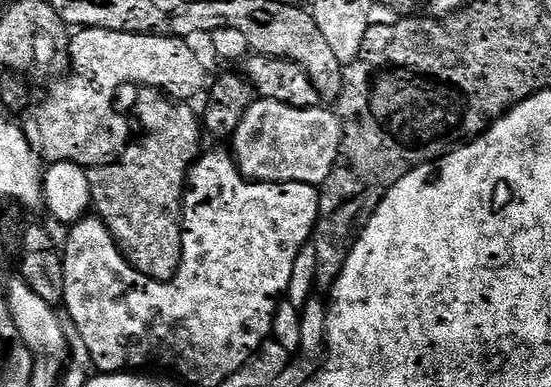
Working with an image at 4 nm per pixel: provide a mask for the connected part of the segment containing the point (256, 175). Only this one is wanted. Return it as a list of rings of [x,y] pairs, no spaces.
[[[253,100],[252,106],[246,111],[238,131],[230,138],[230,149],[236,159],[236,166],[240,174],[254,181],[297,181],[307,185],[321,186],[326,175],[336,165],[340,141],[344,133],[340,129],[340,119],[335,112],[328,107],[315,109],[299,109],[290,107],[286,103],[277,101]]]

